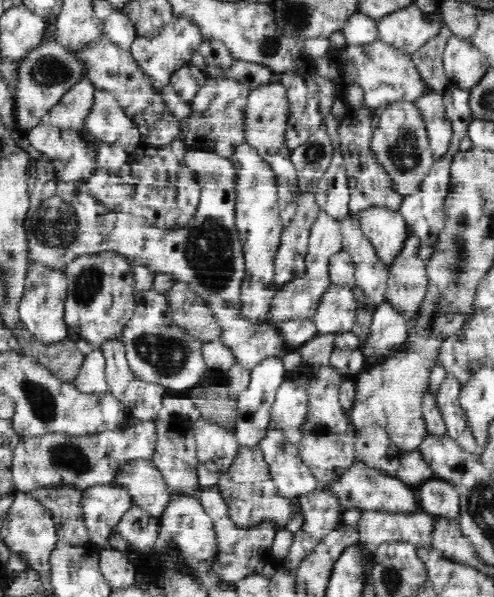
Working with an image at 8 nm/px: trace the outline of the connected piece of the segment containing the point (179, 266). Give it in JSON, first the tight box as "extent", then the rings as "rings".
{"extent":[24,150,289,370],"rings":[[[186,150],[185,161],[201,186],[201,196],[193,223],[180,230],[161,229],[149,225],[146,218],[111,212],[89,195],[85,181],[63,181],[56,176],[52,164],[33,161],[28,168],[29,209],[24,221],[29,264],[64,270],[76,257],[116,251],[154,275],[167,274],[175,281],[186,282],[207,301],[221,328],[218,338],[221,344],[232,353],[236,363],[251,370],[266,357],[283,357],[289,347],[275,325],[255,323],[242,313],[246,257],[236,228],[238,169],[230,159],[201,150]]]}

